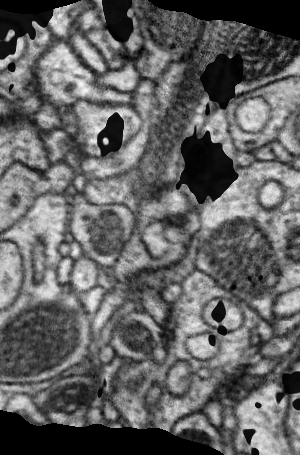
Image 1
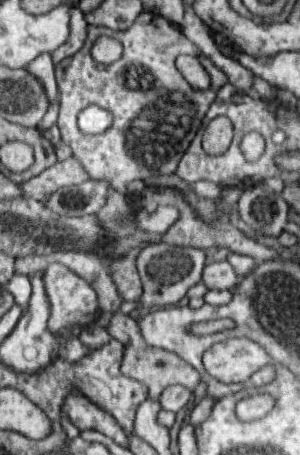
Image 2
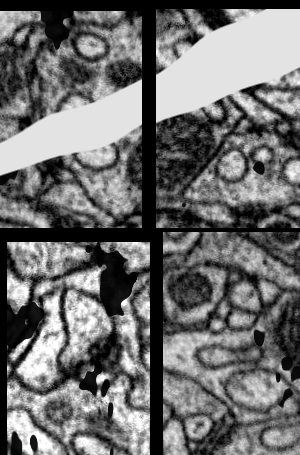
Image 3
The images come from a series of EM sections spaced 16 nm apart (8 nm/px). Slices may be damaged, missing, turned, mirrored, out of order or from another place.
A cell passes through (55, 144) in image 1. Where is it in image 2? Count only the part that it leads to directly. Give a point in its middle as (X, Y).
(94, 337)

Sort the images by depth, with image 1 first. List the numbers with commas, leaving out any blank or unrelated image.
1, 2, 3

